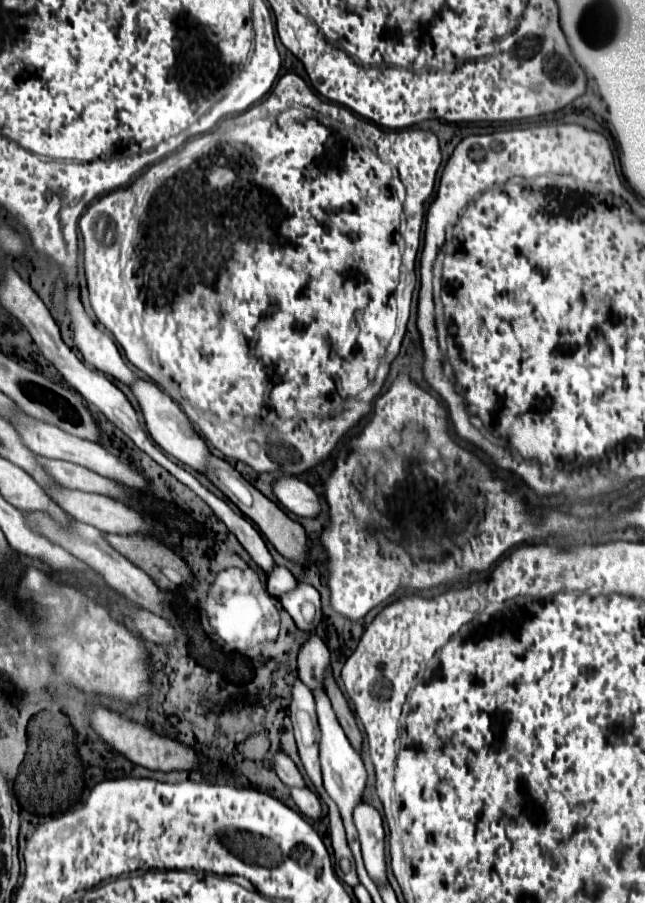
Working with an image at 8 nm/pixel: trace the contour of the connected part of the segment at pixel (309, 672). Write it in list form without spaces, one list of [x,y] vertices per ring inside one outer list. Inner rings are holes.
[[[312,636],[300,650],[298,654],[298,674],[300,680],[314,692],[314,690],[324,690],[324,680],[326,680],[326,670],[330,666],[330,652],[326,644],[318,638]]]

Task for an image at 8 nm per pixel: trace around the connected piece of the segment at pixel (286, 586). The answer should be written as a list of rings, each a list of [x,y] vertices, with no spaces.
[[[274,566],[274,570],[268,574],[268,592],[272,596],[282,596],[294,588],[296,588],[296,578],[290,574],[290,570]]]

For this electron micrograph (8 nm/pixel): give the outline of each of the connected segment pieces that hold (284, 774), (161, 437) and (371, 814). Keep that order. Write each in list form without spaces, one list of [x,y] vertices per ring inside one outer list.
[[[276,754],[274,756],[274,764],[276,764],[276,774],[280,776],[280,780],[286,786],[290,786],[290,788],[302,788],[302,786],[306,786],[302,774],[296,768],[296,764],[290,758],[286,758],[286,754]]]
[[[136,380],[132,384],[132,392],[136,396],[136,400],[140,402],[142,408],[142,416],[146,422],[146,428],[152,436],[152,440],[170,456],[174,456],[176,460],[180,460],[182,464],[188,464],[192,470],[204,474],[208,470],[208,458],[210,458],[210,450],[206,446],[206,442],[200,438],[200,434],[192,428],[190,420],[186,418],[186,414],[180,410],[180,406],[168,396],[164,394],[154,382],[150,380]]]
[[[358,804],[354,810],[354,822],[360,834],[362,856],[366,870],[376,886],[388,884],[386,878],[386,852],[384,852],[384,826],[382,816],[370,804]]]

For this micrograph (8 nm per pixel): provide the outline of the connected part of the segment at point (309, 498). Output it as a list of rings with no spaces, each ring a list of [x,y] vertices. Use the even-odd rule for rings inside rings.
[[[284,476],[274,482],[274,494],[292,514],[300,518],[316,518],[322,510],[318,494],[296,476]]]

